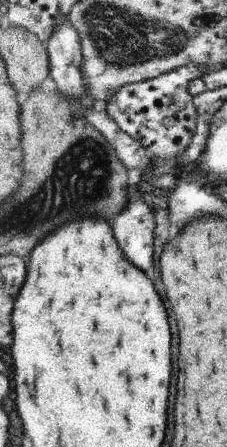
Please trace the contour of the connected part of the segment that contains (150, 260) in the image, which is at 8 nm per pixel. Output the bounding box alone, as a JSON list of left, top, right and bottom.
[113,178,158,273]

